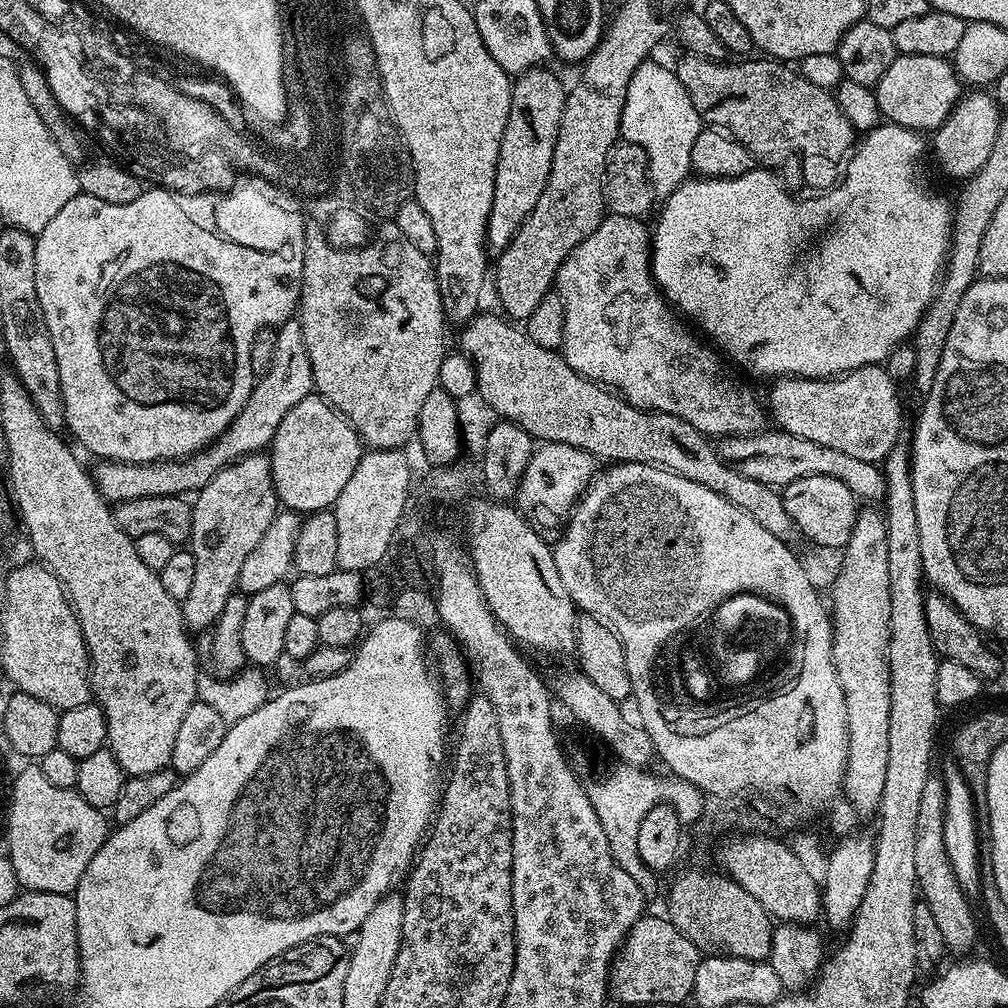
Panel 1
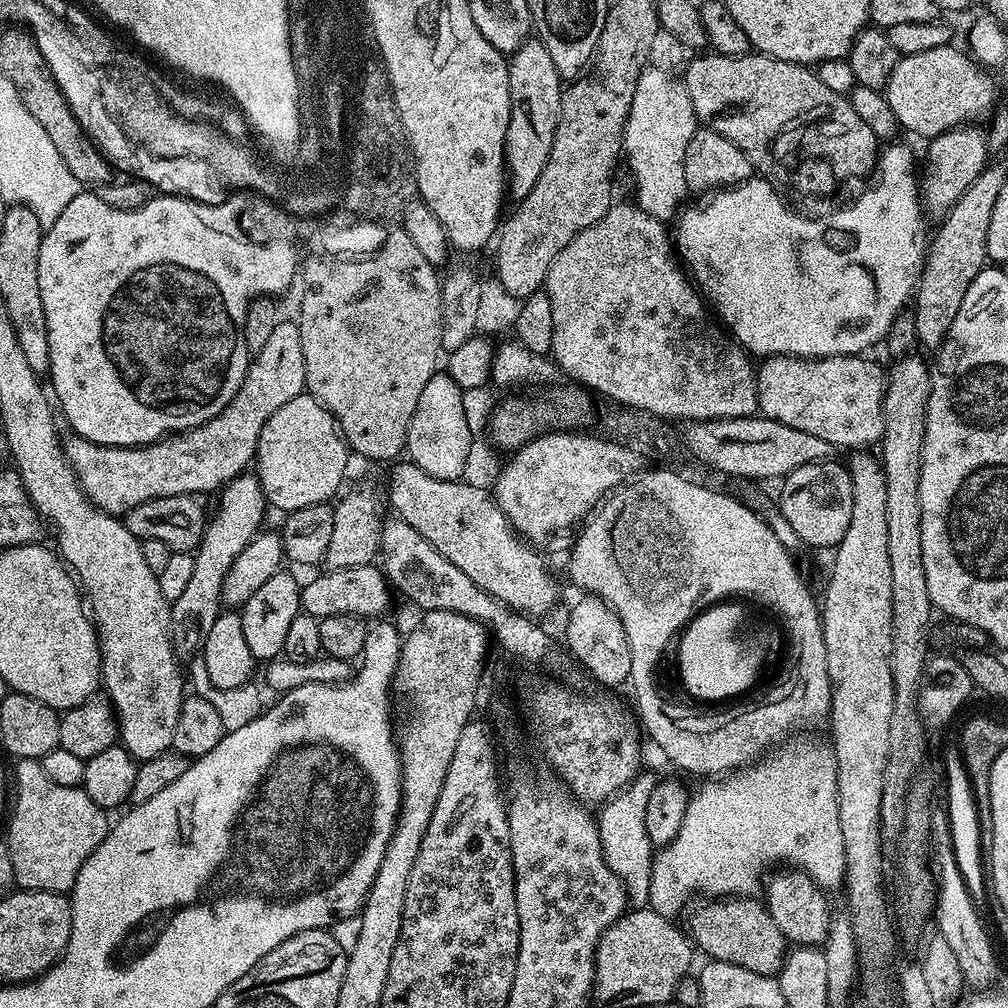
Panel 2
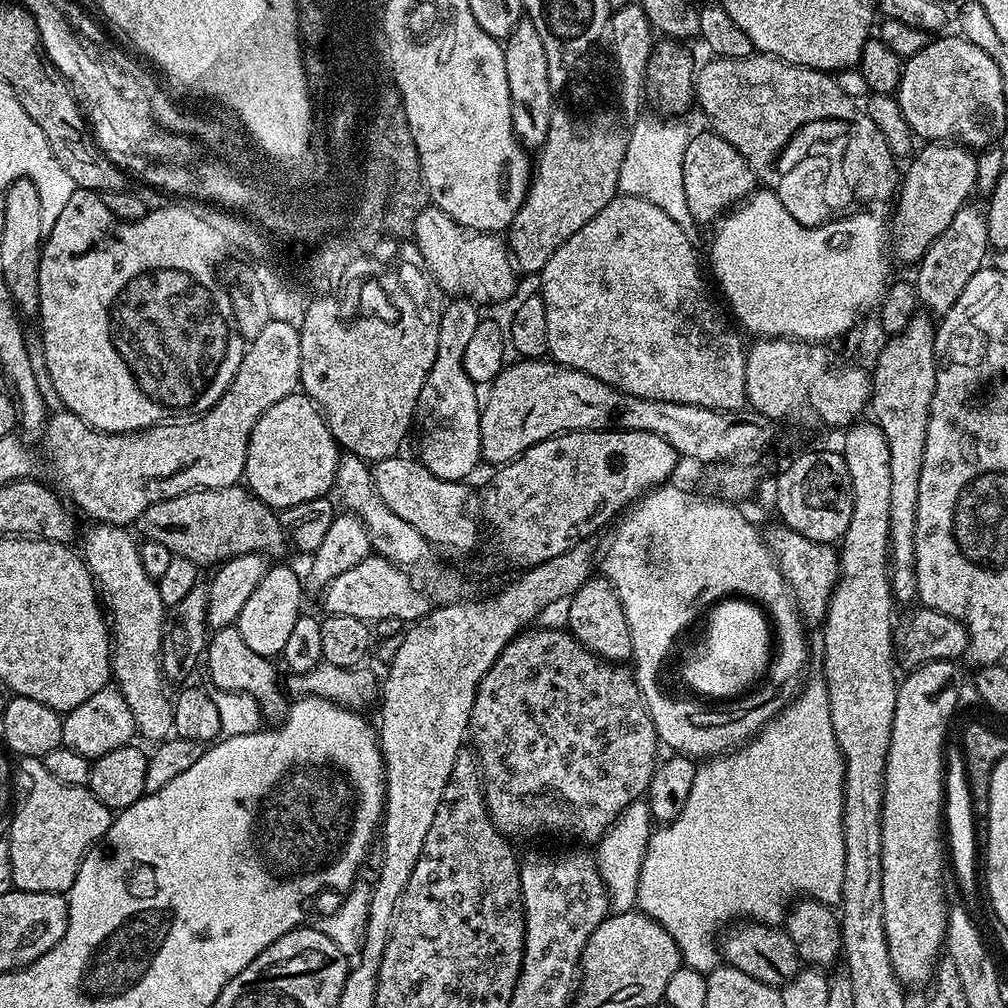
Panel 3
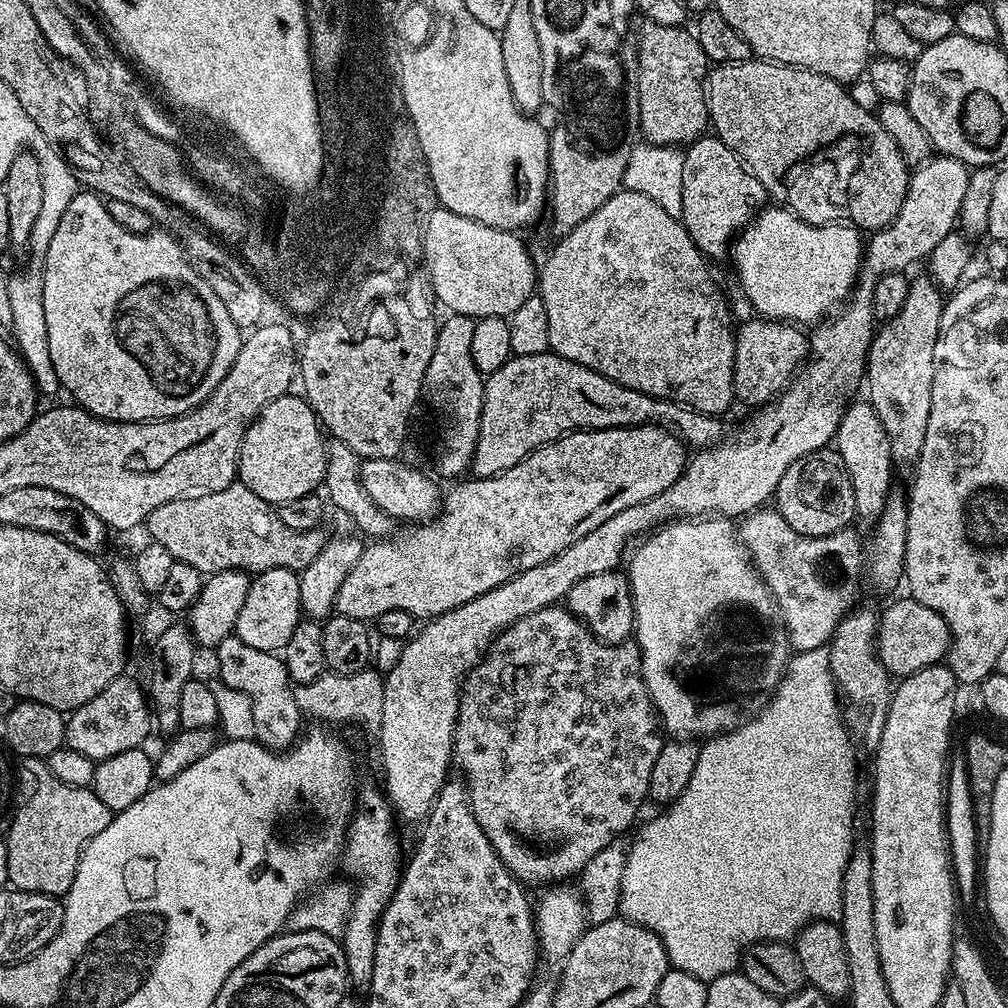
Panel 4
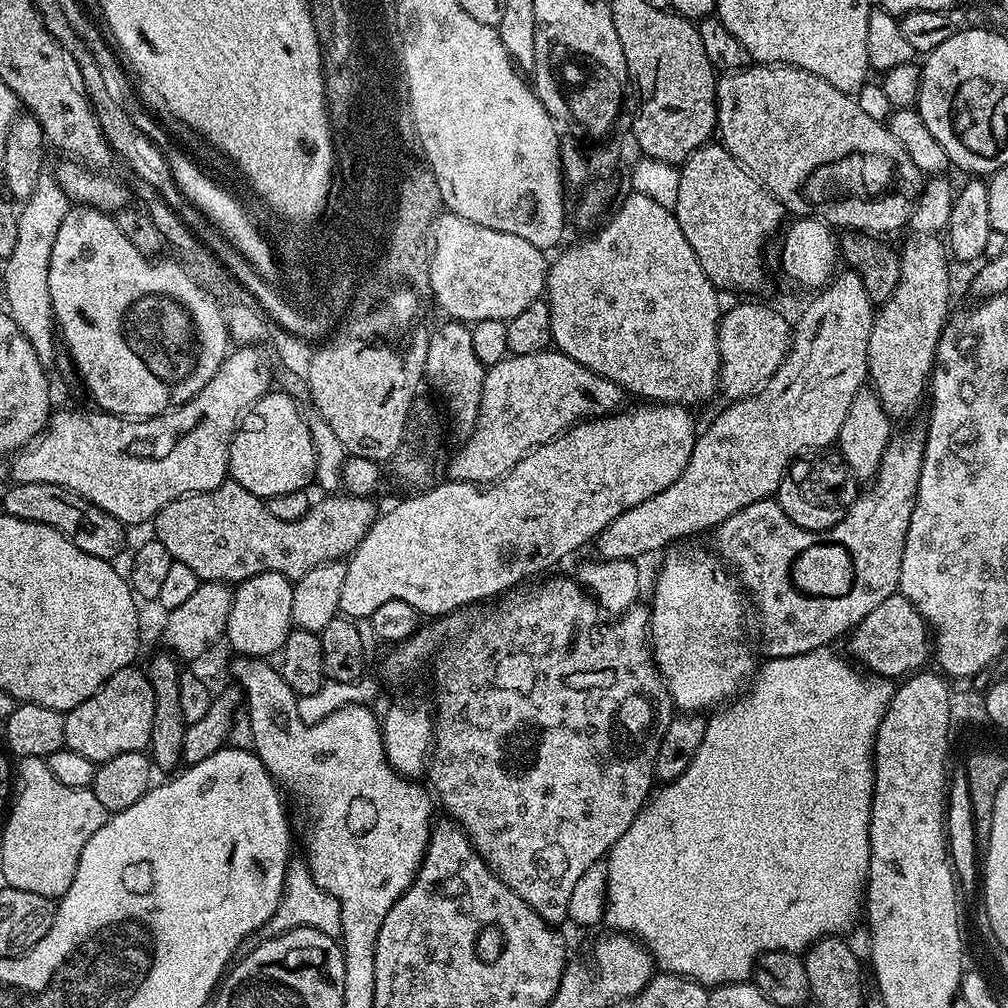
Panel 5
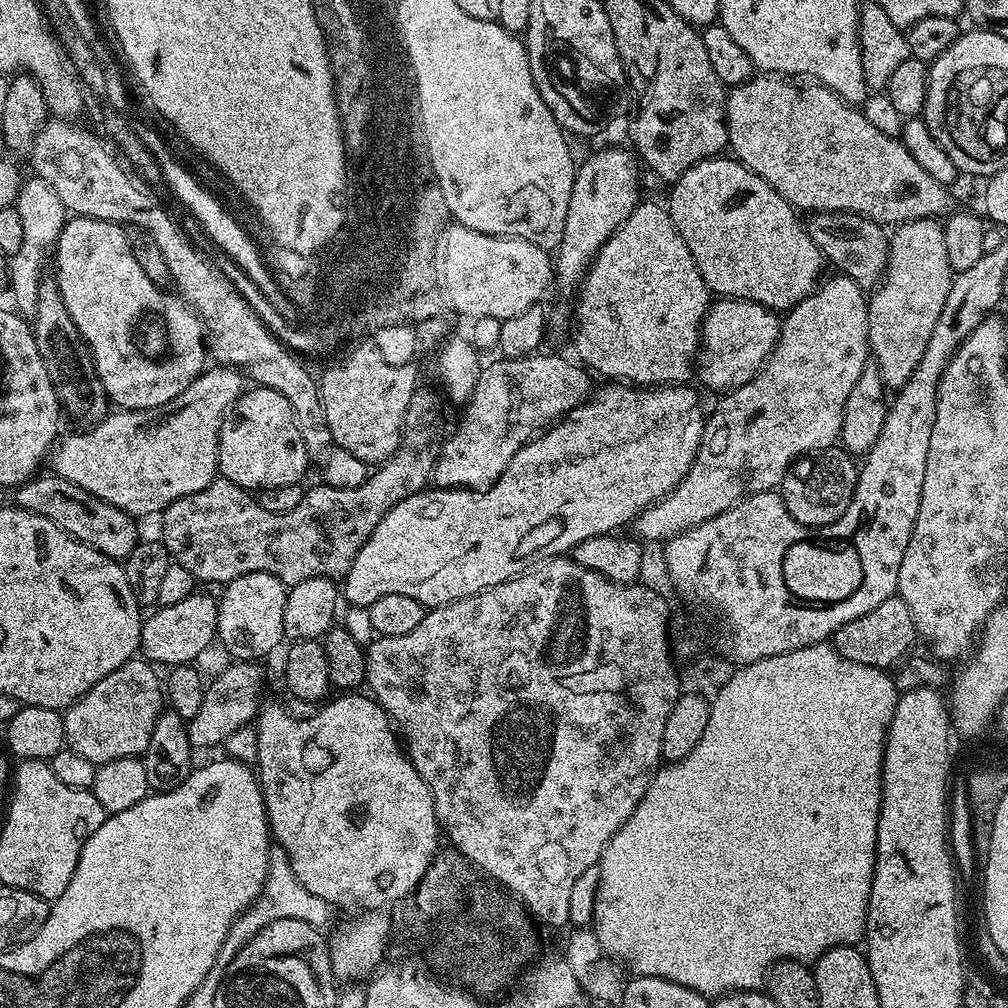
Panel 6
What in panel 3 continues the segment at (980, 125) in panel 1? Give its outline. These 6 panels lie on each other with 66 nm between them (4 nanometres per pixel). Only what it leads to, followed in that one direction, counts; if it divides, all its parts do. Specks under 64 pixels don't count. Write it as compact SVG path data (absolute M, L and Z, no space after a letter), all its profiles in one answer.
M930 142L922 147L909 161L905 176L903 173L896 198L894 232L890 234L893 257L912 264L950 226L953 216L969 201L969 195L973 195L977 180L977 155L971 149L951 142Z

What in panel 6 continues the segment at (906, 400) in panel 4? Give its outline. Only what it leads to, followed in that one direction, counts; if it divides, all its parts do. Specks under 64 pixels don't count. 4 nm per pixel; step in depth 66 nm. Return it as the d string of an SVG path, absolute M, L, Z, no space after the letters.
M939 219L907 220L891 233L884 279L868 296L868 347L885 389L899 390L922 362L953 279L950 258L946 258L944 226Z

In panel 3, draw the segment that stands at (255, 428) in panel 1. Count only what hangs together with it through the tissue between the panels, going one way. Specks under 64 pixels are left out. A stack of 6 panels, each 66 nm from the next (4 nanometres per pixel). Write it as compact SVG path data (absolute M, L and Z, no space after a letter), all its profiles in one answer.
M272 321L256 340L245 347L238 374L234 374L234 382L208 412L201 412L199 416L183 422L155 424L153 428L143 428L141 432L100 432L72 412L53 412L42 429L44 456L52 467L53 478L72 495L71 503L81 513L84 511L86 515L93 516L93 521L101 524L135 525L140 515L154 506L154 502L174 498L183 492L199 492L201 488L239 485L246 466L250 434L258 418L262 418L262 414L266 414L274 402L282 402L282 398L300 388L301 366L299 327L291 325L289 321Z

